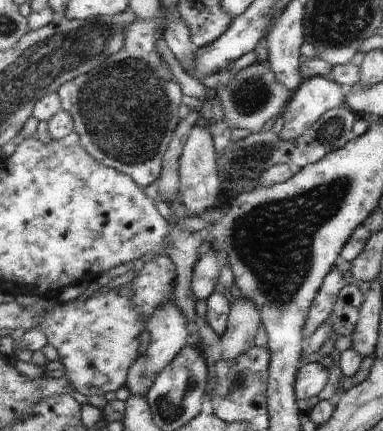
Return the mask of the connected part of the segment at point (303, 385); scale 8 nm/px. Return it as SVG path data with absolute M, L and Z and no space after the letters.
M320 363L303 364L296 374L295 393L298 400L318 396L328 385L330 370Z

